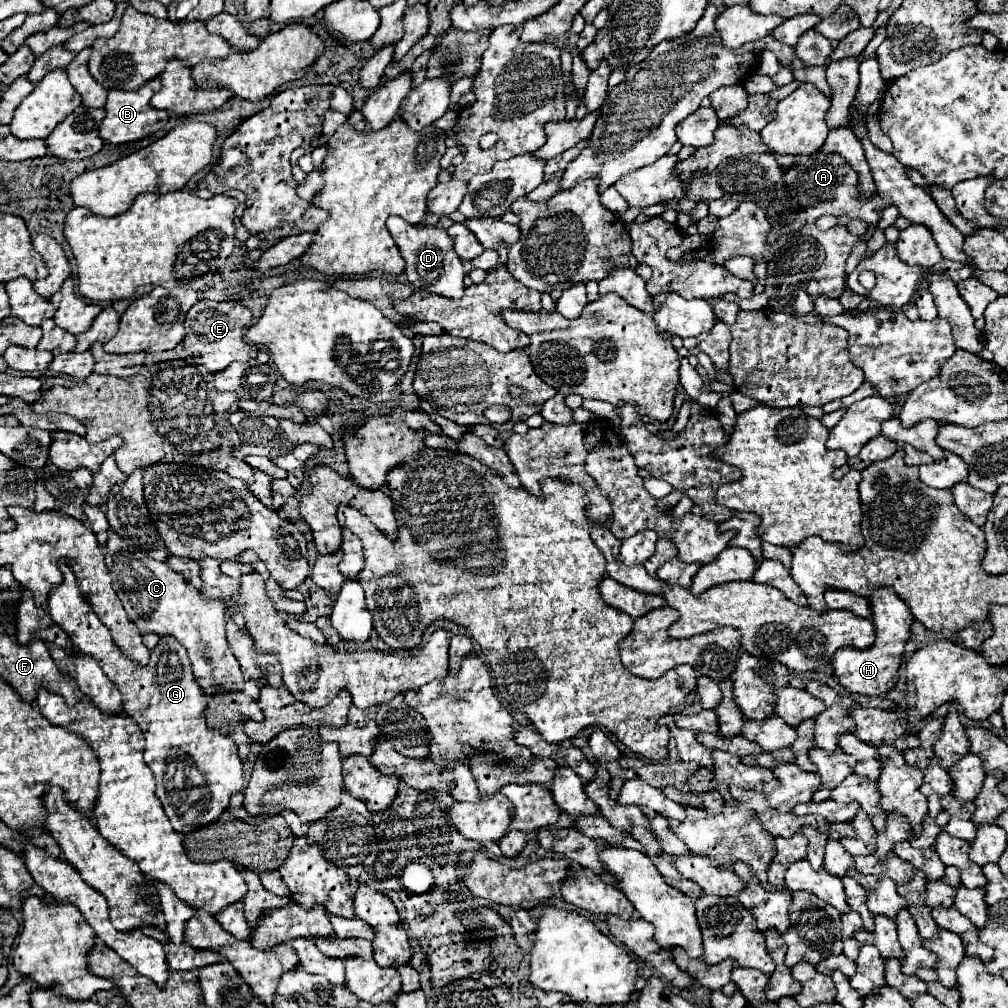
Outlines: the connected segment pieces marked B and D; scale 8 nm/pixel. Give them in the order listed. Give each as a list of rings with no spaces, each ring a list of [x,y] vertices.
[[[160,78],[146,82],[140,90],[124,92],[124,90],[110,90],[106,100],[106,118],[100,124],[100,138],[110,144],[124,144],[132,140],[140,140],[148,134],[158,132],[170,118],[166,110],[156,110],[150,106],[150,98],[160,90]]]
[[[390,216],[386,222],[402,258],[406,260],[406,276],[414,290],[430,290],[446,298],[462,298],[464,294],[464,264],[454,252],[454,244],[446,230],[428,224],[410,224],[400,216]]]

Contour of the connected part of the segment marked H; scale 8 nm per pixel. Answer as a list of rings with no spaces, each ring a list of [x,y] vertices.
[[[876,588],[872,596],[868,598],[870,610],[872,610],[872,624],[876,630],[876,640],[870,648],[866,650],[856,650],[856,648],[838,648],[832,656],[832,668],[838,678],[838,682],[848,690],[856,694],[866,694],[866,696],[880,696],[886,694],[898,678],[898,668],[902,662],[902,652],[904,644],[910,636],[910,624],[914,620],[910,608],[896,596],[892,588]]]

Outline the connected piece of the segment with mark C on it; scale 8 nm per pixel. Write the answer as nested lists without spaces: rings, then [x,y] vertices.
[[[108,530],[104,550],[112,586],[122,600],[126,614],[138,624],[140,632],[156,632],[160,636],[172,634],[188,650],[194,678],[206,694],[212,694],[216,688],[242,690],[244,674],[226,640],[224,602],[218,598],[204,598],[204,594],[180,572],[174,572],[166,562],[158,562],[142,550],[128,548],[128,544],[112,530]]]

